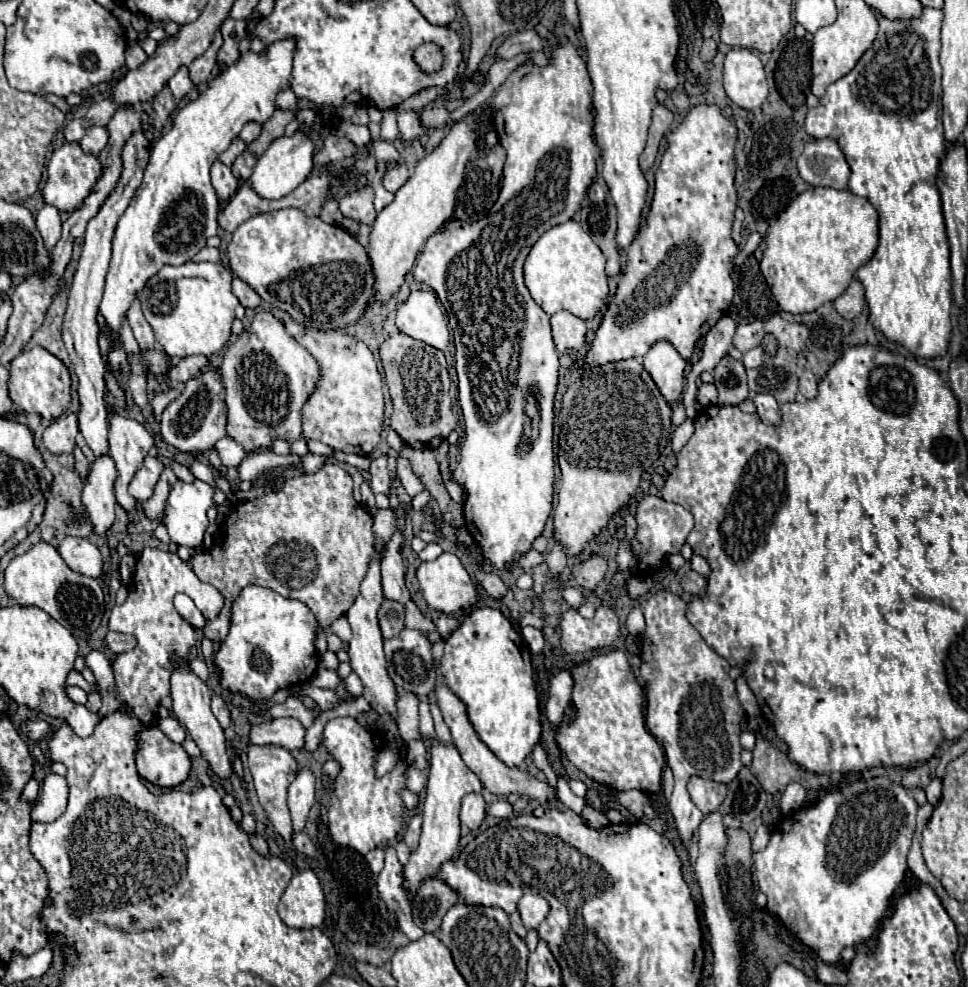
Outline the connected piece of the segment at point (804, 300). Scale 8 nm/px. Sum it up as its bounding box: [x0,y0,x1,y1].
[760,187,878,315]

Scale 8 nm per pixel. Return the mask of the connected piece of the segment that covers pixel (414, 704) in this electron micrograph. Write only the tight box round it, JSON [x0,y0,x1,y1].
[396,693,420,741]

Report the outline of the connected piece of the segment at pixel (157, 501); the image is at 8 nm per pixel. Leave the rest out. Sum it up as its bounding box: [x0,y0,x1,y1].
[142,467,178,521]

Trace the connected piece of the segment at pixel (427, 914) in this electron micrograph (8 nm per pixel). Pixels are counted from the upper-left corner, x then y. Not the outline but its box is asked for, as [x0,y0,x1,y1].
[412,877,458,933]

